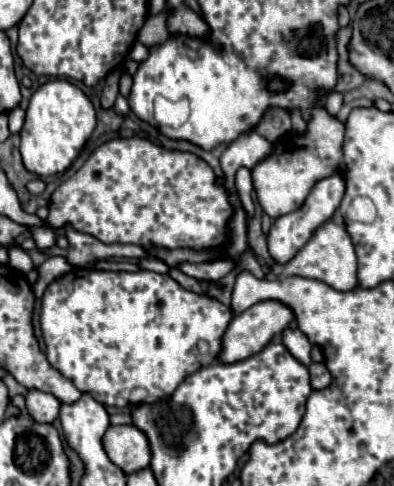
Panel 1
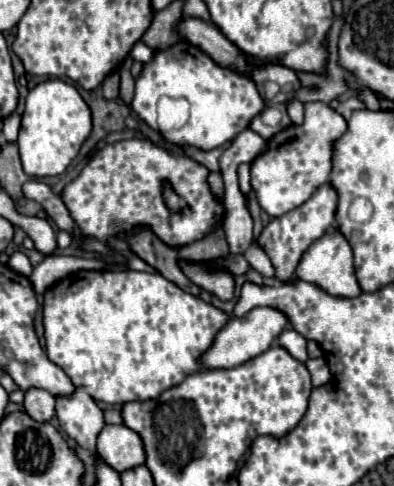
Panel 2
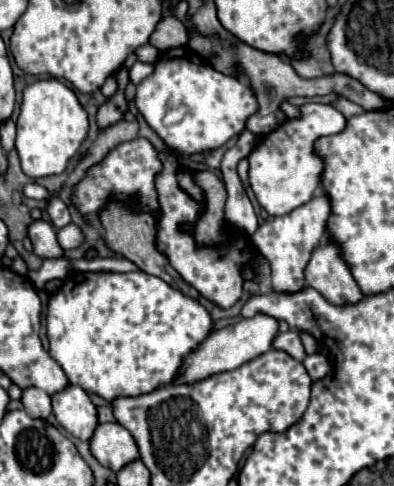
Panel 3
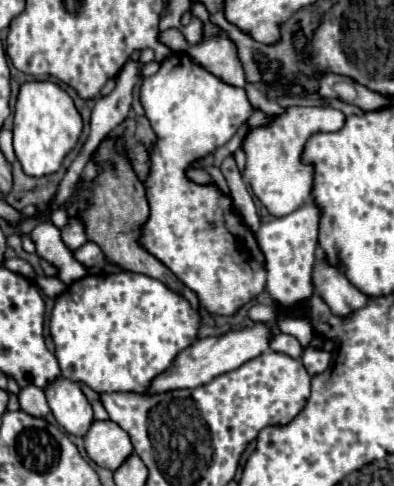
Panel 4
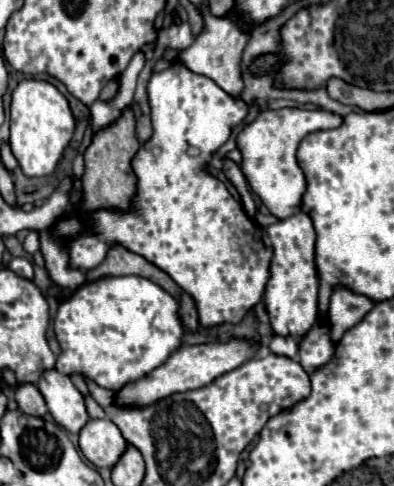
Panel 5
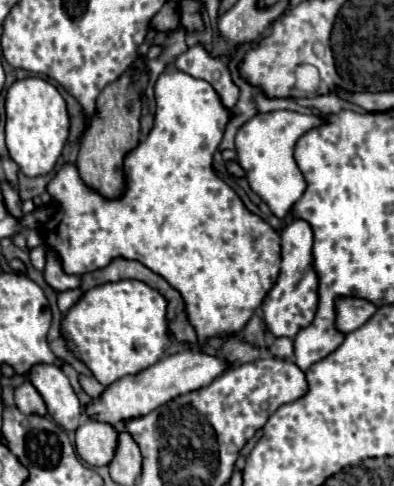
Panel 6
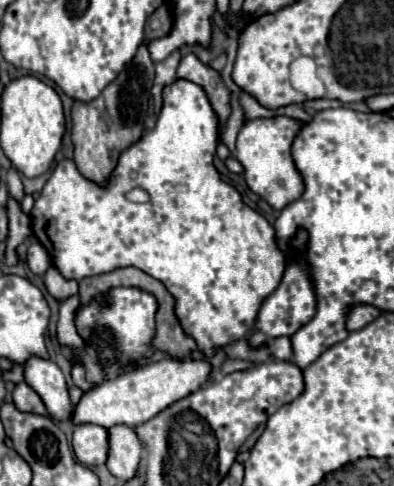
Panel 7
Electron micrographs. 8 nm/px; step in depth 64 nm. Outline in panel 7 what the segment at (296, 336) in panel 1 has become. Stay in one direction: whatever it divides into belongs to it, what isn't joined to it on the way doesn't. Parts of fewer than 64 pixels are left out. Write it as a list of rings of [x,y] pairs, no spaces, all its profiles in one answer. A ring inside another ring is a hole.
[[[288,336],[274,338],[272,344],[270,344],[270,354],[272,354],[276,360],[290,360],[290,358],[292,358],[290,338],[288,338]]]

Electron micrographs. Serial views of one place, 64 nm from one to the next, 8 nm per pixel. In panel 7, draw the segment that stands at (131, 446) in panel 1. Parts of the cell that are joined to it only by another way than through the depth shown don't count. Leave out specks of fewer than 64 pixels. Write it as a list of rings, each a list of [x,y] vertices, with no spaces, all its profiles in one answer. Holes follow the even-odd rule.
[[[96,424],[74,426],[72,448],[80,464],[98,466],[106,462],[108,456],[108,434],[106,428]]]

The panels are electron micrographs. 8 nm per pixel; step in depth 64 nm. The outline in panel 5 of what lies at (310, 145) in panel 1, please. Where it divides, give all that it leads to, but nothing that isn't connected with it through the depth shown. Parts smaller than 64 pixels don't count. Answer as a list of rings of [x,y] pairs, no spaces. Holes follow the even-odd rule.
[[[282,108],[260,112],[254,122],[244,126],[236,138],[236,146],[242,152],[242,172],[250,188],[260,196],[266,208],[280,220],[296,214],[300,210],[302,194],[306,192],[306,178],[296,162],[296,148],[300,140],[316,130],[336,128],[342,122],[340,116],[324,110],[298,110]]]

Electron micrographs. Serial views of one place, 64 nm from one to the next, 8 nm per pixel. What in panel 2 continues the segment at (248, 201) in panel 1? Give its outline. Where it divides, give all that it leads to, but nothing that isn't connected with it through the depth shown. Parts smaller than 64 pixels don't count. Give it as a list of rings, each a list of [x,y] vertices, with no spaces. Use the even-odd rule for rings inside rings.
[[[240,164],[238,178],[240,178],[240,190],[248,194],[250,192],[250,164]]]

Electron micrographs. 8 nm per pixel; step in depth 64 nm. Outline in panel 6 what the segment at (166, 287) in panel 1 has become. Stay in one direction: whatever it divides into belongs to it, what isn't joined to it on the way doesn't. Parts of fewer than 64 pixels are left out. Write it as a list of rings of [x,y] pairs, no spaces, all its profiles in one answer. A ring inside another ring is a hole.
[[[120,280],[98,286],[72,306],[62,320],[62,336],[70,348],[88,364],[94,378],[108,386],[122,376],[136,374],[156,364],[164,346],[166,334],[166,300],[154,288],[138,280]]]

